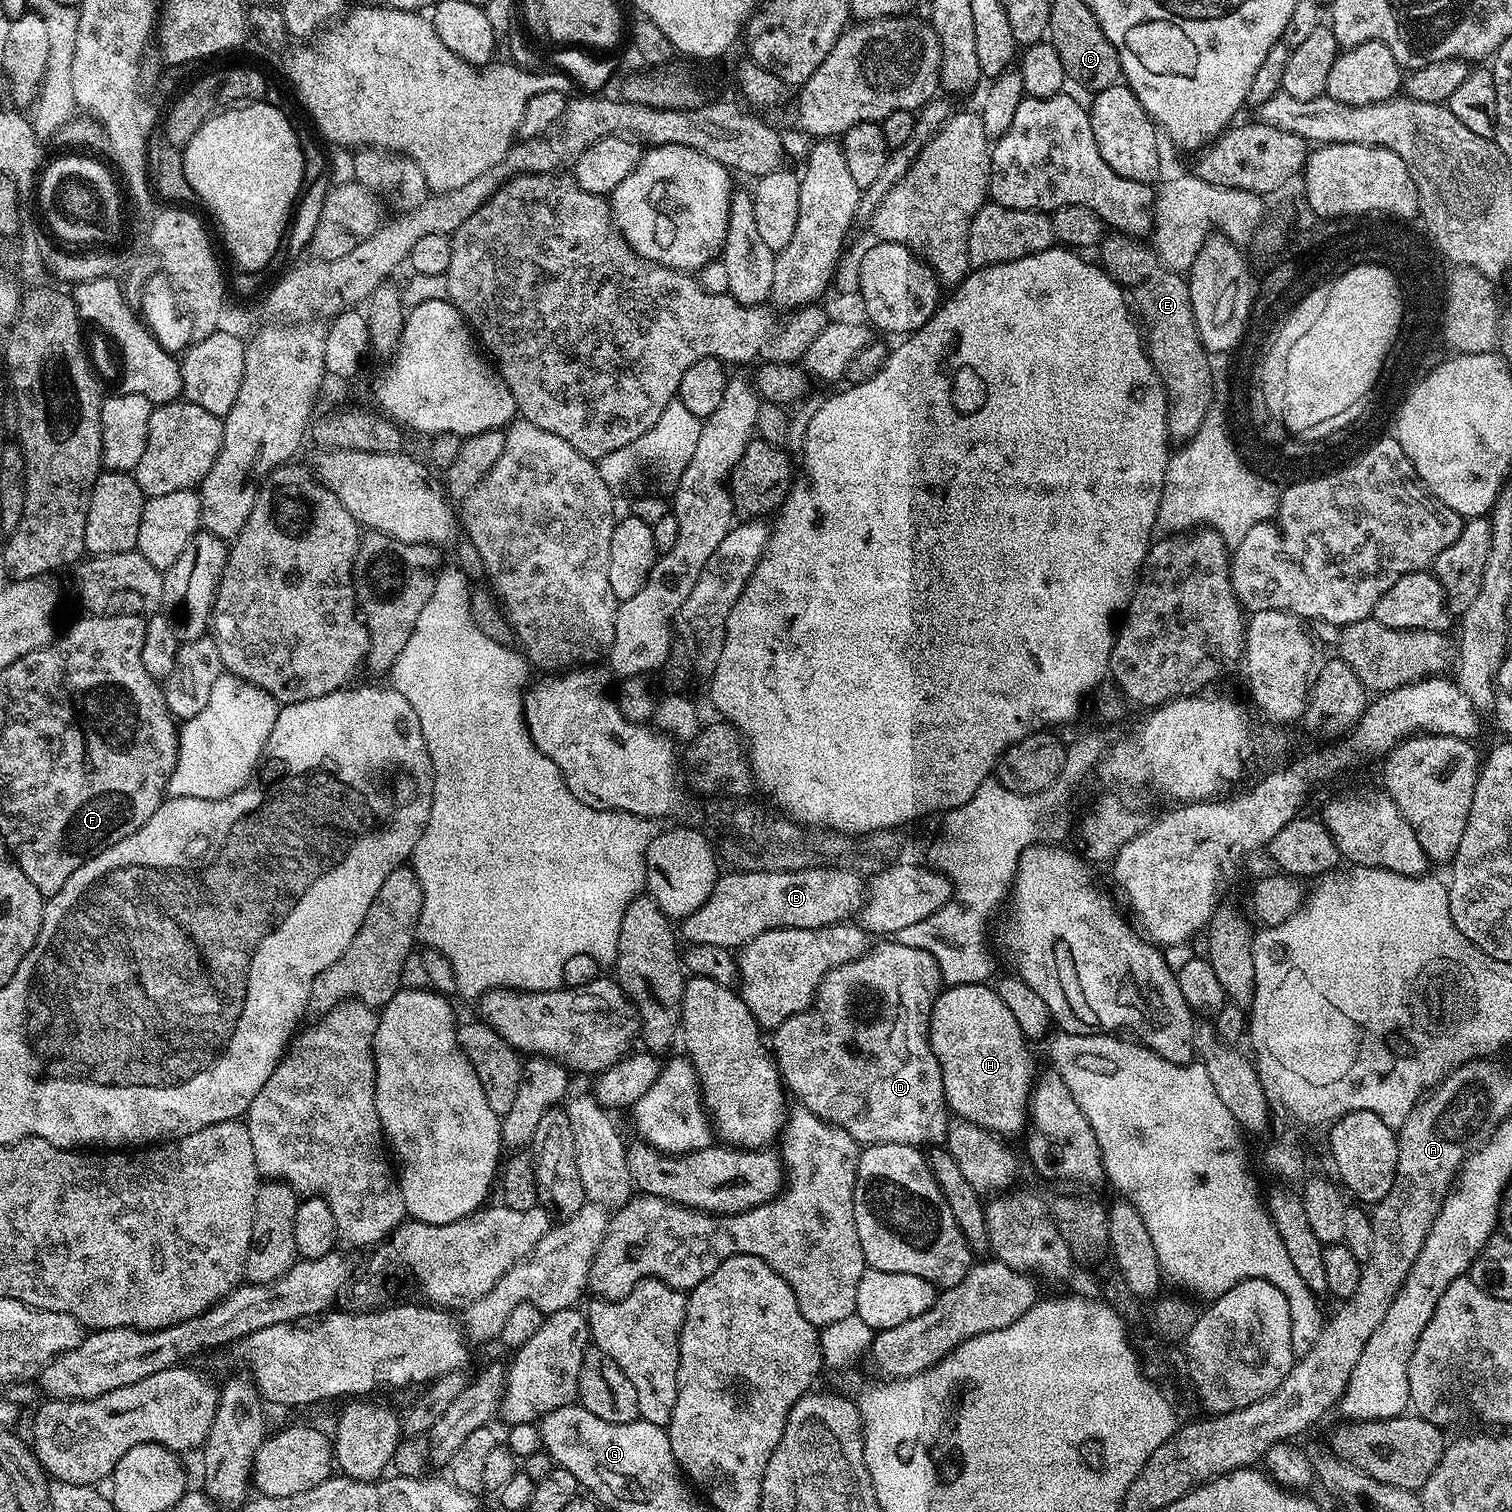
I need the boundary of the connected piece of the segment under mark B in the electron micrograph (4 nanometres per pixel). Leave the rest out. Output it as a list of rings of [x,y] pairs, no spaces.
[[[820,867],[781,872],[739,870],[729,876],[721,875],[706,902],[683,917],[679,935],[683,939],[685,936],[688,944],[739,950],[772,928],[825,928],[851,921],[864,907],[865,877],[851,868]]]

